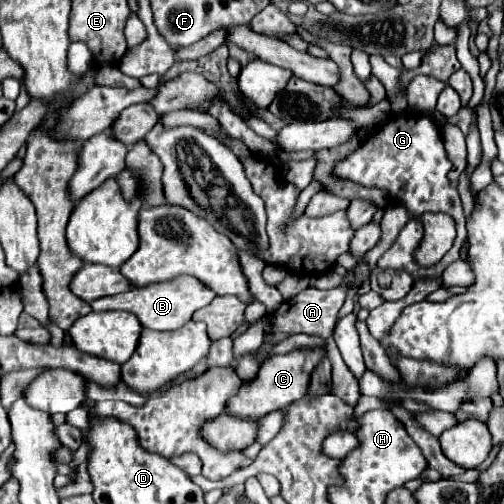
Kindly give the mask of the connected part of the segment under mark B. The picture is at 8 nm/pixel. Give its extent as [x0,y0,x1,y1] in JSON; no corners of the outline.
[91,275,213,331]

